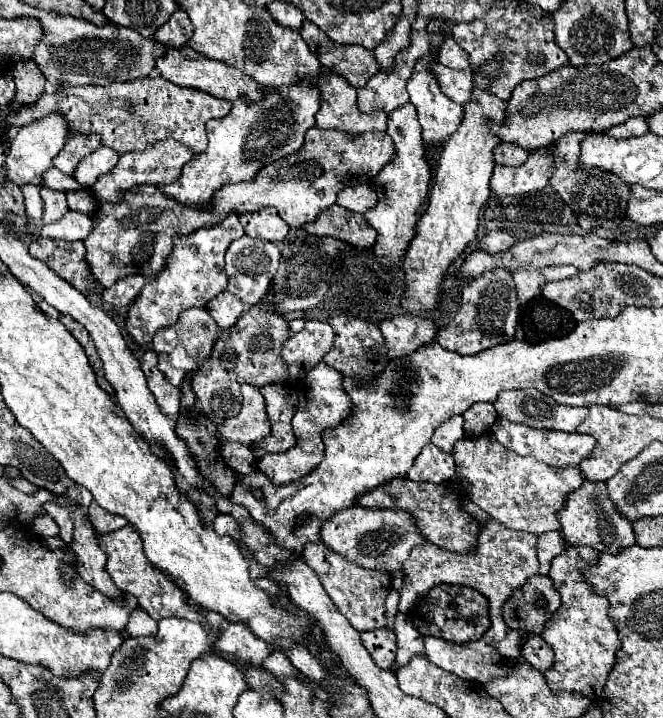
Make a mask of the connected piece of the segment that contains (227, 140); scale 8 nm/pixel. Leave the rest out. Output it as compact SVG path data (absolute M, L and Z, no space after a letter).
M285 86L283 90L269 88L267 98L257 104L239 100L233 104L227 118L207 122L207 150L187 162L175 182L157 184L157 188L183 206L205 210L213 204L213 190L219 190L225 184L251 182L267 164L297 152L303 146L305 132L315 126L313 118L317 110L319 90L315 90L315 86Z

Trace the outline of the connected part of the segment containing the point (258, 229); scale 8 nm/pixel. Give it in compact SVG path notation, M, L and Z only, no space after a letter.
M263 208L257 212L245 212L239 216L245 234L251 238L281 242L289 234L289 226L279 218L279 212L275 208Z

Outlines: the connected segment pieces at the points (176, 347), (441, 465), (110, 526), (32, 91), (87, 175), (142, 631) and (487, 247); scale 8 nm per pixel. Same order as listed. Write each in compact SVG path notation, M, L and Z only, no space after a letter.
M189 308L185 312L179 314L177 322L163 328L163 330L157 330L155 332L155 338L153 338L153 348L159 356L159 362L157 362L157 368L163 372L163 376L175 386L175 388L181 388L183 380L199 370L203 366L203 362L211 356L211 350L213 350L213 344L215 340L219 338L219 326L217 322L207 314L205 308Z
M427 444L415 458L413 468L407 472L409 480L443 484L455 474L455 460L451 454L439 450L435 444Z
M91 504L89 508L89 518L91 518L91 524L95 526L95 530L99 534L107 534L107 532L115 532L117 528L123 528L127 524L127 520L123 516L117 516L117 514L111 514L107 510L103 510L99 504Z
M19 60L13 68L19 102L37 102L45 90L45 78L33 60Z
M99 146L91 156L83 158L75 170L75 178L83 186L93 186L95 178L101 174L107 174L115 162L119 160L119 154L107 146Z
M141 608L135 610L129 618L127 624L127 632L131 636L149 636L149 634L157 634L157 620L153 620L149 614L145 614Z
M497 230L497 232L489 232L483 240L481 240L481 250L485 252L499 252L499 250L509 250L509 246L515 244L515 238L511 238L507 232Z

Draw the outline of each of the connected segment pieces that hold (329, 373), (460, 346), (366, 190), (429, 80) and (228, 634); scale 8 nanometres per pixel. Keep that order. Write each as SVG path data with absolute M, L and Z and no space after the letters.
M319 362L299 384L299 406L297 412L293 416L293 432L295 432L295 446L289 448L287 452L281 454L265 454L263 458L257 460L257 468L259 472L263 470L263 474L275 484L275 486L283 486L287 482L295 482L301 480L303 476L307 476L313 468L319 466L321 458L325 456L325 444L323 444L323 432L327 428L335 428L339 426L353 410L353 402L349 398L349 394L343 388L343 376L327 366L325 362Z
M503 268L489 270L463 288L461 308L453 324L445 326L437 334L437 342L443 348L449 348L462 356L474 355L515 336L517 316L519 316L519 306L517 306L517 290L515 290L513 274Z
M371 184L347 186L337 194L339 206L343 206L351 212L359 212L359 214L365 214L367 210L371 210L371 206L375 206L375 202L377 202L377 194Z
M439 48L431 50L431 54L419 58L419 60L415 62L413 76L411 76L409 82L407 82L407 92L409 92L409 96L411 96L411 104L417 108L417 118L419 118L419 124L421 124L421 128L423 128L423 134L421 134L421 136L423 136L423 142L427 142L429 146L431 146L431 142L443 142L443 138L449 138L449 136L459 128L459 124L461 124L461 120L463 120L463 114L465 114L461 104L453 102L451 98L447 98L447 96L441 92L439 82L437 82L435 74L431 72L431 66L433 66L435 62L439 62L439 60L437 60L437 52L439 52Z
M229 624L229 628L223 630L221 638L213 644L213 650L233 652L237 658L251 662L251 666L261 666L263 658L273 652L273 646L267 646L267 642L255 638L251 630L245 630L245 626Z

